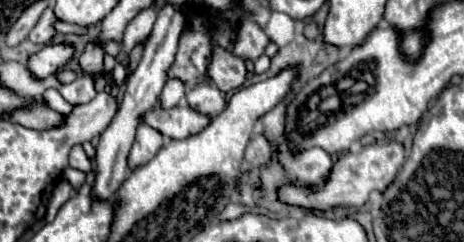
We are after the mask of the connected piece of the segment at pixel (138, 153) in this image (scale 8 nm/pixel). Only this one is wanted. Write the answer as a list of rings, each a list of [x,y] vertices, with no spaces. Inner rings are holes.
[[[145,123],[139,125],[135,143],[129,153],[129,169],[137,169],[137,167],[147,165],[157,155],[157,151],[161,147],[163,147],[163,135]]]

